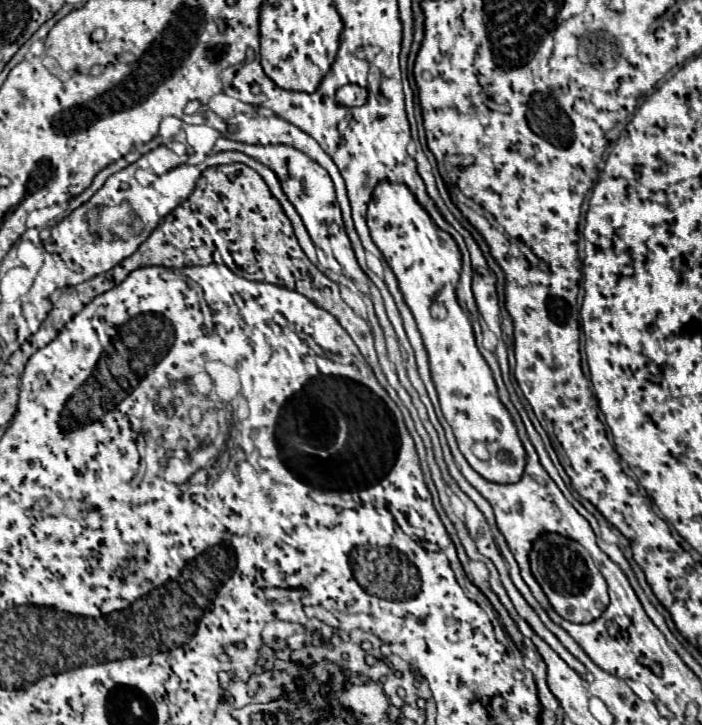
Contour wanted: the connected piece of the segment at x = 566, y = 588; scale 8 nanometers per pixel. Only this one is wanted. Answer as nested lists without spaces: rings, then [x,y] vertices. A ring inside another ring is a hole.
[[[541,535],[533,543],[533,551],[529,559],[535,579],[539,581],[553,609],[563,619],[571,623],[591,623],[599,619],[599,615],[603,615],[603,611],[609,605],[607,583],[583,545],[559,535]]]

